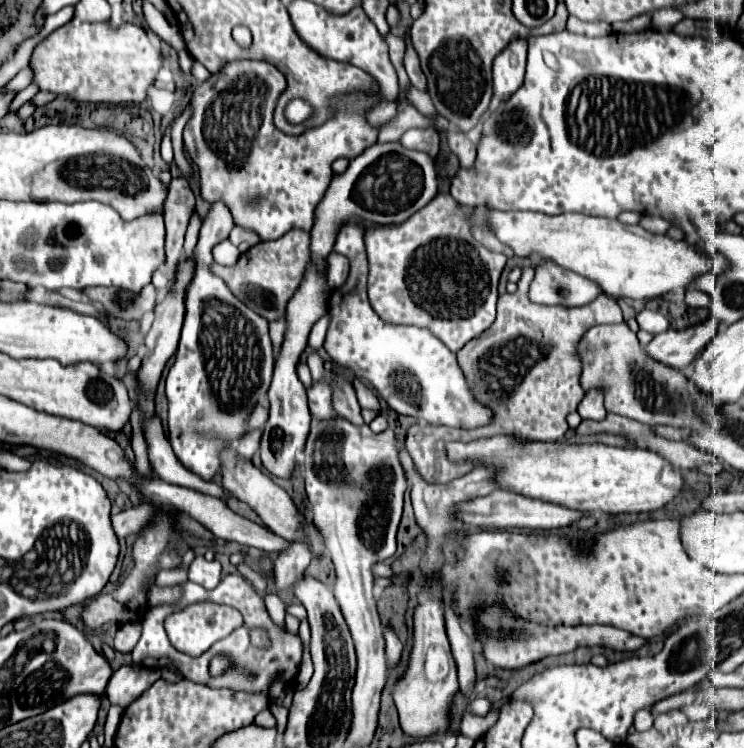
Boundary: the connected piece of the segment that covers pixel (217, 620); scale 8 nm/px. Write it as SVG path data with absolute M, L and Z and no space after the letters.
M196 602L192 606L184 606L172 612L166 618L166 634L172 646L190 656L204 654L214 642L226 638L238 626L242 626L242 616L238 614L238 610L234 610L232 606L220 606L214 602Z

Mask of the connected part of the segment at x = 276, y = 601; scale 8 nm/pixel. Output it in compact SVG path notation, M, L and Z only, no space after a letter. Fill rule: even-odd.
M266 594L264 602L266 602L266 608L268 608L268 614L270 614L272 622L282 630L282 626L284 626L284 614L286 614L284 612L286 604L276 594Z

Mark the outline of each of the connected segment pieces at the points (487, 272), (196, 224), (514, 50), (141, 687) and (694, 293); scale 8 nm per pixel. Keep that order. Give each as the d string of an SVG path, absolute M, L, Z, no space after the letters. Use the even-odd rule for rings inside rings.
M438 194L428 206L418 210L398 226L374 226L366 230L368 254L368 294L374 312L390 324L412 324L428 328L452 352L458 352L472 338L478 338L496 318L498 278L506 256L488 250L470 232L468 212L446 194Z
M194 214L194 218L190 220L187 227L187 259L193 258L193 251L198 241L199 230L201 228L201 219L198 214Z
M512 42L494 58L494 102L506 102L524 82L526 42Z
M136 664L116 670L106 686L106 694L112 705L128 708L144 690L148 690L160 678L160 670L142 668Z
M688 290L686 292L686 304L692 308L708 308L710 306L710 296L702 290Z

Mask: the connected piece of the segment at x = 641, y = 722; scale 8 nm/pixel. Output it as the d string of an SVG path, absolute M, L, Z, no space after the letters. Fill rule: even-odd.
M640 710L636 716L634 716L634 728L638 730L638 732L646 732L646 730L650 730L652 728L652 714L650 714L650 710Z

